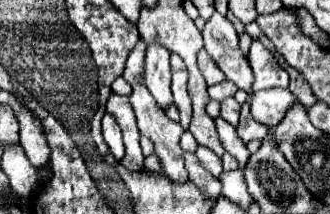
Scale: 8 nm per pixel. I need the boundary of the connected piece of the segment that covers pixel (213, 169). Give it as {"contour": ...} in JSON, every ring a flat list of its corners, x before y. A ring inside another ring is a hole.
{"contour":[[199,147,195,155,199,157,199,163,201,163,213,177,219,177,219,175,221,175,221,171,223,171,223,167,221,167,221,157,217,157,213,151,209,151,209,149,205,149,205,147]]}

